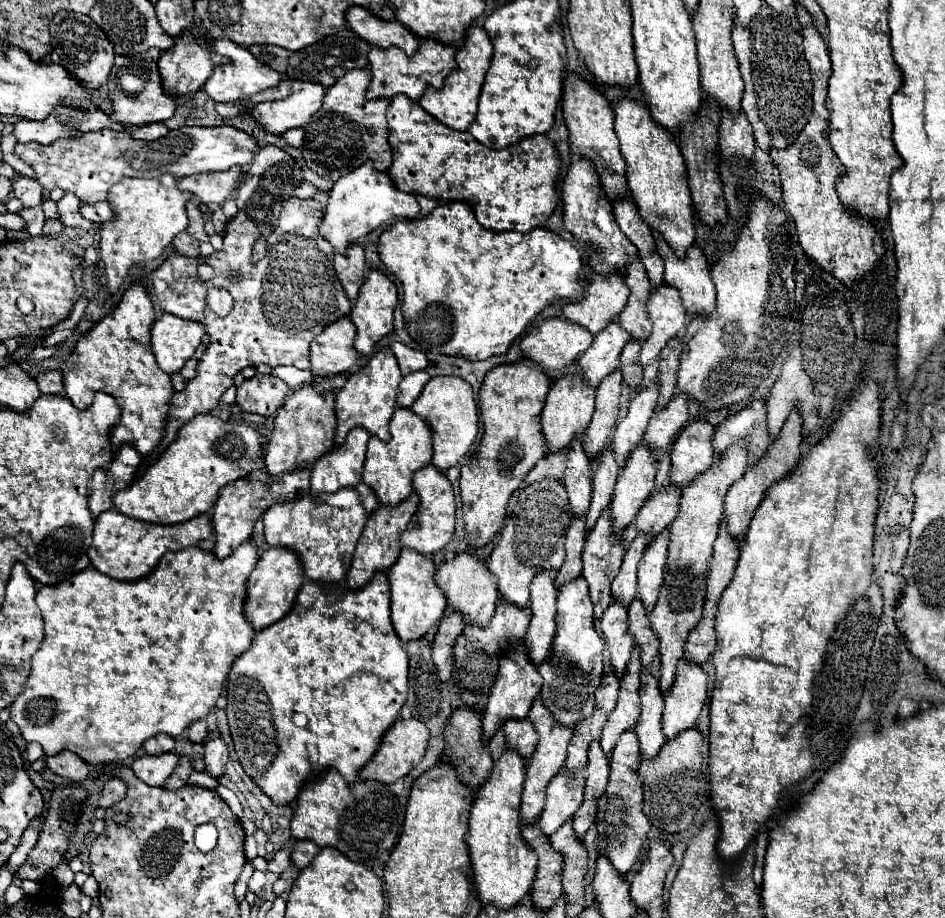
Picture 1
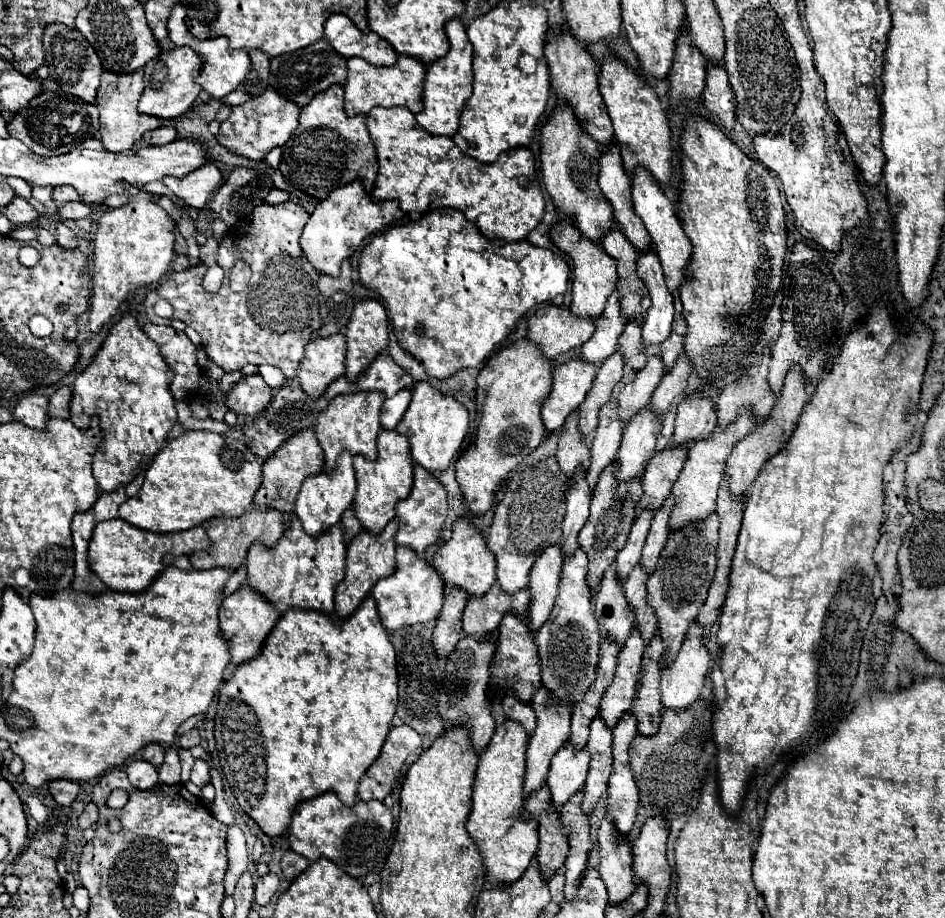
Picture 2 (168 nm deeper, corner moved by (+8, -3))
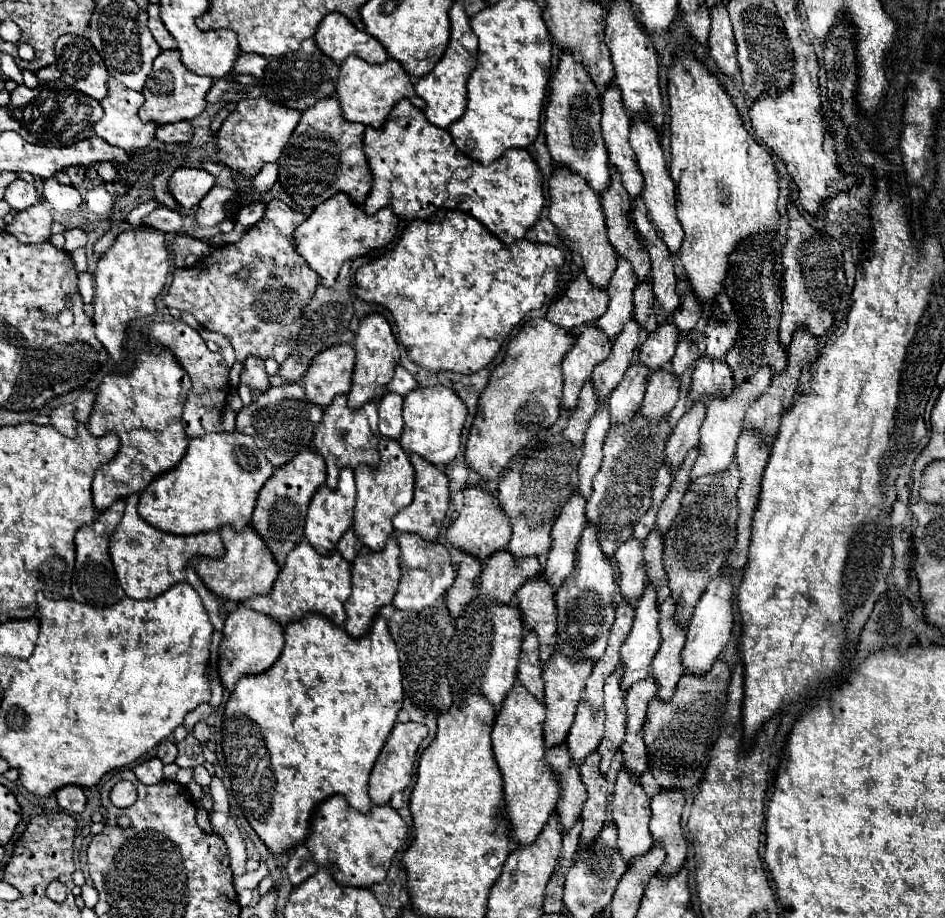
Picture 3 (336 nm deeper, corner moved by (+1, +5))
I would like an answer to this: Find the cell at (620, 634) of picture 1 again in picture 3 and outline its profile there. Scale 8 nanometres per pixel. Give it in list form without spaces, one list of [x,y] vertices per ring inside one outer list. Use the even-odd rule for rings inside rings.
[[[629,537],[617,551],[615,561],[619,567],[619,587],[621,595],[629,599],[633,605],[645,591],[645,559],[643,559],[643,545],[635,537]]]

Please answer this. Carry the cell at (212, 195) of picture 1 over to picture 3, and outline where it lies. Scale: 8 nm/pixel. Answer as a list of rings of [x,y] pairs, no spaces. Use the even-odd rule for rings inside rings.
[[[181,167],[169,179],[169,193],[181,207],[191,209],[199,205],[199,201],[209,193],[213,185],[215,185],[215,177],[205,169]]]

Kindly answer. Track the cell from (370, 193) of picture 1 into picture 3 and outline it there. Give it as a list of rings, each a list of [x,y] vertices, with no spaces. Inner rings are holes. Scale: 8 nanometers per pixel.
[[[337,193],[321,207],[317,207],[295,231],[295,251],[305,259],[305,263],[319,275],[319,283],[323,287],[331,287],[337,279],[337,273],[345,261],[353,261],[357,257],[367,255],[369,251],[381,249],[389,245],[397,233],[399,219],[391,209],[381,209],[375,215],[367,215],[361,207],[353,205],[345,193]]]

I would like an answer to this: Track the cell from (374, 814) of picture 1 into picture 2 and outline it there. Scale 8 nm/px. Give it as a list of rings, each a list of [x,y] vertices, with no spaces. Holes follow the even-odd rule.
[[[326,791],[314,799],[302,801],[292,817],[292,823],[288,827],[288,841],[292,851],[304,855],[308,861],[316,861],[318,857],[328,857],[330,861],[334,861],[338,867],[342,867],[350,877],[364,877],[368,871],[372,871],[376,865],[382,865],[392,849],[394,843],[394,817],[390,813],[390,809],[380,803],[380,801],[356,801],[354,807],[346,807],[336,793]]]

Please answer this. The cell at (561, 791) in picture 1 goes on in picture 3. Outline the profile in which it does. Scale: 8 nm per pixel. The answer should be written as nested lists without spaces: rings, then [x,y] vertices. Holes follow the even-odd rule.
[[[581,701],[577,705],[575,721],[573,721],[567,741],[565,741],[575,765],[581,765],[581,761],[589,753],[593,753],[597,749],[597,745],[601,743],[603,721],[605,721],[603,709],[593,709],[587,701]]]

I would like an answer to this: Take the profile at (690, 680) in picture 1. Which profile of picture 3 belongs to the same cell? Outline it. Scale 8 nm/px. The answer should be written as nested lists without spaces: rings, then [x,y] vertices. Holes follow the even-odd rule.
[[[719,573],[717,577],[713,577],[713,581],[709,581],[705,593],[701,595],[701,601],[695,605],[693,611],[693,619],[689,621],[687,627],[687,643],[683,649],[683,667],[687,673],[693,675],[703,675],[711,669],[711,665],[715,663],[715,659],[719,657],[719,653],[723,651],[723,647],[727,645],[727,641],[731,639],[731,631],[733,631],[733,583],[729,579],[727,573]]]

